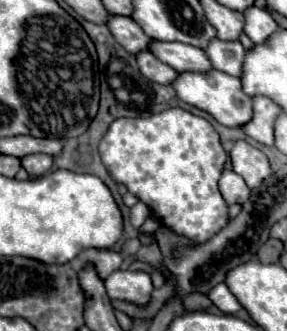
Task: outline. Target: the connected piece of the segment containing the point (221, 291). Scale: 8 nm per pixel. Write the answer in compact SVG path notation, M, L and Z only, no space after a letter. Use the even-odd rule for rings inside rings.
M224 283L212 287L210 293L208 293L208 297L210 297L210 301L212 301L222 313L232 313L232 315L234 315L234 313L242 307L242 305L238 303L238 299L228 291L228 287L226 287Z

